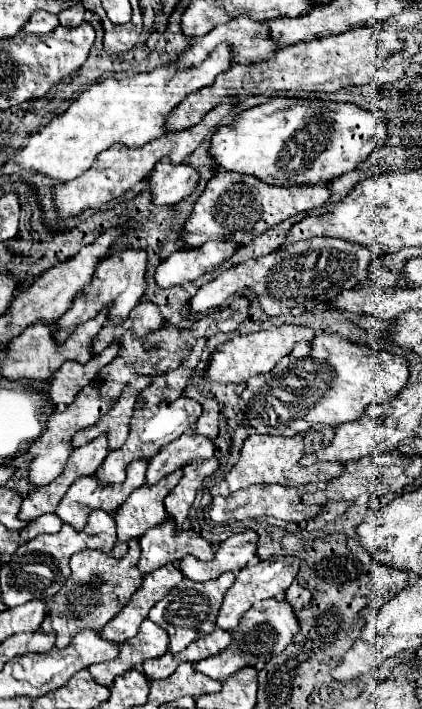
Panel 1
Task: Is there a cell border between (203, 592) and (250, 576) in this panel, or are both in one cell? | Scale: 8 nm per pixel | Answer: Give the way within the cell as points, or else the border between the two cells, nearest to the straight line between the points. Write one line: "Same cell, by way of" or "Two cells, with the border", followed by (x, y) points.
Two cells, with the border (217, 627), (216, 622), (219, 609), (227, 589), (235, 582), (236, 574)

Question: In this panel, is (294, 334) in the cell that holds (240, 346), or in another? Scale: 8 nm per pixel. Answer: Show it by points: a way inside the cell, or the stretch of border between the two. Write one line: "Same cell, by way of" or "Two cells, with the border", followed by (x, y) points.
Same cell, by way of (267, 349)

